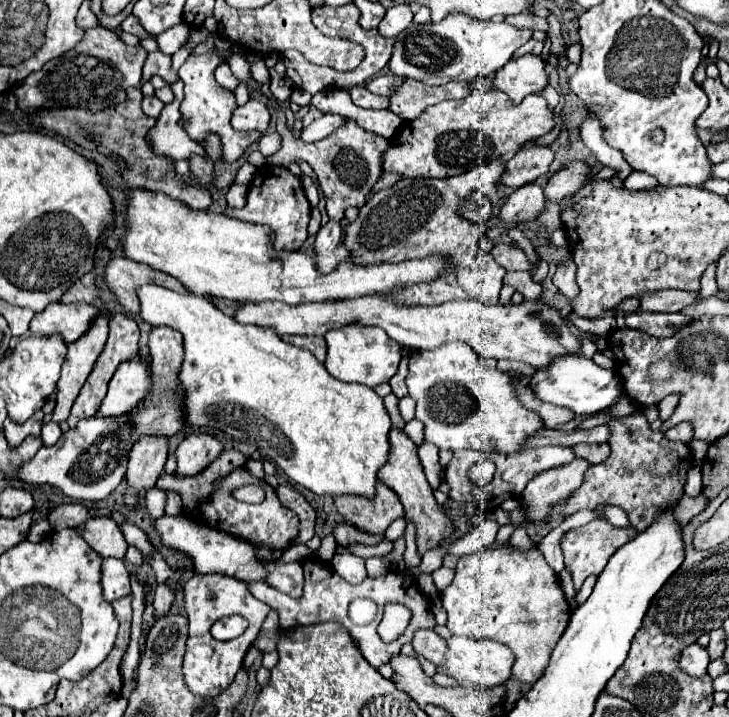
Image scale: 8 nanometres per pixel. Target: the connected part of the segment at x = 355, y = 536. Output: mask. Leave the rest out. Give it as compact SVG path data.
M347 522L341 524L341 526L337 526L337 530L333 532L333 536L335 536L335 542L339 546L349 546L351 542L365 542L365 538L377 538L377 544L383 540L383 536L367 536L361 530L355 530L355 526L351 526Z

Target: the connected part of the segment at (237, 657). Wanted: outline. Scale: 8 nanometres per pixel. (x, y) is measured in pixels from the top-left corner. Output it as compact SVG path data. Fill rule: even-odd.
M195 574L189 578L183 586L185 592L185 610L187 610L187 620L189 620L189 640L187 640L187 652L183 658L183 676L185 684L191 692L195 694L209 694L209 696L219 696L229 684L233 682L235 674L243 666L243 658L247 650L253 646L253 642L259 636L261 624L269 614L269 606L259 602L247 588L243 580L237 580L233 576L225 574ZM239 614L249 620L247 630L229 642L215 640L211 636L211 626L225 618Z

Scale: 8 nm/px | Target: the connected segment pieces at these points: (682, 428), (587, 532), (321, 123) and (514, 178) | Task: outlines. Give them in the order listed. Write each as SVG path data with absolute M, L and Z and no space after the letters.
M681 422L681 424L673 426L673 428L669 430L669 438L689 444L691 438L693 438L693 424L691 424L691 422Z
M599 506L595 508L597 512L597 518L591 520L589 524L581 526L581 528L573 528L573 530L567 530L563 536L561 536L561 550L563 550L563 556L565 556L565 568L571 572L571 578L573 578L573 584L575 584L575 592L577 593L581 588L581 584L585 582L587 576L599 576L603 572L603 568L607 566L609 558L625 544L625 542L631 542L635 536L637 536L637 530L635 528L617 528L617 526L611 526L607 522L607 518L603 516L603 508L605 506Z
M323 114L321 118L313 120L309 126L305 126L301 130L301 136L299 140L301 142L317 142L317 140L323 140L327 138L337 126L343 124L343 118L339 114Z
M529 142L507 162L501 184L509 188L519 188L523 184L535 182L539 176L549 174L553 158L555 152L551 146L539 146Z

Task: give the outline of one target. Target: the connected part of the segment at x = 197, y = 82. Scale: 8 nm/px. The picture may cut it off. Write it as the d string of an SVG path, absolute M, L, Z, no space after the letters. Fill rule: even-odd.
M211 40L199 44L189 54L187 62L179 70L179 78L185 82L185 98L181 102L181 116L189 118L187 132L197 142L201 142L207 136L207 132L217 132L221 136L221 142L223 142L223 160L235 162L247 150L247 146L251 146L255 140L261 138L261 132L257 132L257 130L253 130L253 132L237 132L229 124L231 114L237 108L237 102L235 102L235 94L231 90L219 86L215 76L213 76L213 70L215 70L215 66L219 62L221 60L217 58L215 46L213 46Z

